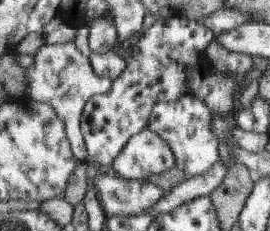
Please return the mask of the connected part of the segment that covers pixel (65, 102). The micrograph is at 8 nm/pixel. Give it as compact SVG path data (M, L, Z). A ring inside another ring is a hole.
M74 41L48 44L40 47L34 55L34 64L25 69L26 94L24 97L51 105L66 125L67 138L71 150L78 161L84 161L89 156L86 140L82 131L82 118L87 100L92 96L105 93L112 87L110 78L97 76L88 72L88 58L74 46Z

